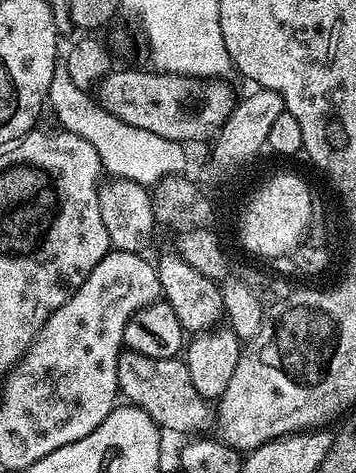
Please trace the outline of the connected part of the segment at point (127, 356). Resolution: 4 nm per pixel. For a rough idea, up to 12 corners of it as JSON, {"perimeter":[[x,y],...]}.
{"perimeter":[[123,349],[118,386],[161,431],[213,429],[179,357]]}

